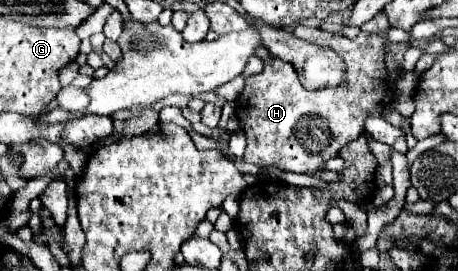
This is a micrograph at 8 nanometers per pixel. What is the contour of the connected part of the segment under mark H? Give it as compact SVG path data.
M297 25L293 35L297 39L303 39L335 51L343 63L345 63L345 81L337 87L323 87L315 91L303 89L297 71L293 69L291 63L271 57L263 61L263 71L259 75L251 75L245 81L245 89L235 101L235 113L241 121L241 129L247 135L247 149L245 149L245 161L253 165L277 165L283 171L293 171L293 173L315 173L317 169L323 167L325 161L331 157L337 157L339 149L345 147L347 143L355 141L363 133L363 123L369 115L379 117L387 103L393 103L395 91L397 91L397 81L401 77L401 63L403 63L403 53L407 51L409 43L393 43L387 39L387 33L365 33L361 31L355 39L349 39L341 33L329 33L321 29L311 29L305 25Z

